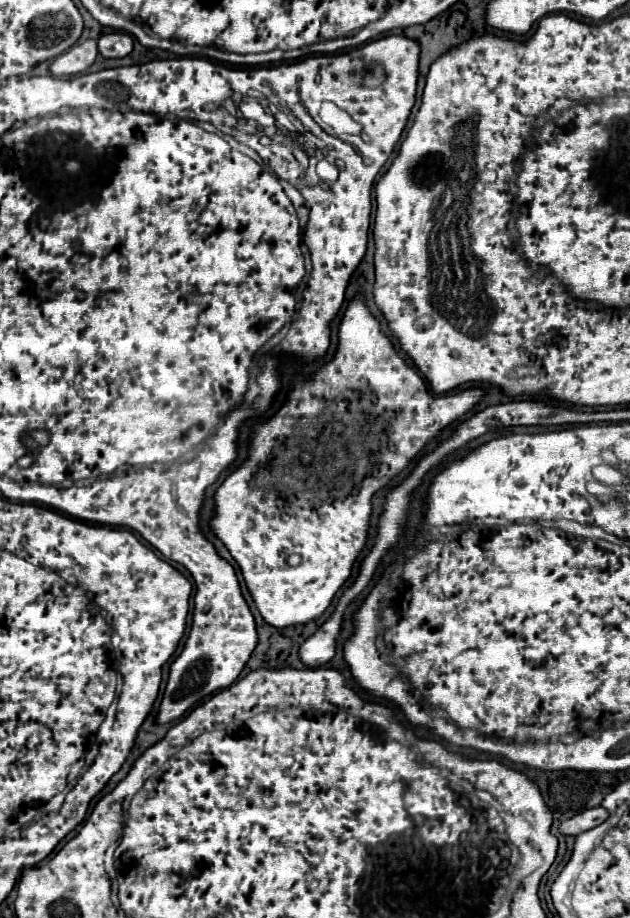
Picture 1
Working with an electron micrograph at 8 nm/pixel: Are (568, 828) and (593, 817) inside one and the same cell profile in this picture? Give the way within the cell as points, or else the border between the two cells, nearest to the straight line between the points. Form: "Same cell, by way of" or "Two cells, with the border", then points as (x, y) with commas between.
Same cell, by way of (582, 821)

